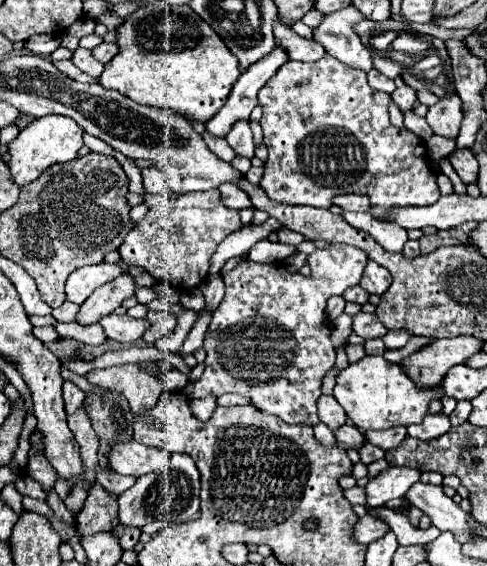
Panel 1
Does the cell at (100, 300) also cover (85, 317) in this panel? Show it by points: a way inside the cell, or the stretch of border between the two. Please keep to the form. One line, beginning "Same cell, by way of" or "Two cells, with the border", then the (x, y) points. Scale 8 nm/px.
Same cell, by way of (94, 310)

